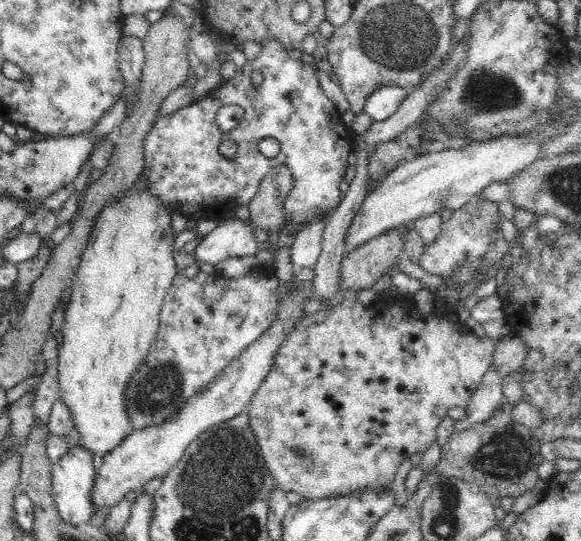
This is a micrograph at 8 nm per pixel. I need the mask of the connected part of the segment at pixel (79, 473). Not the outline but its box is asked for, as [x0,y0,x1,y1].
[51,445,95,525]

